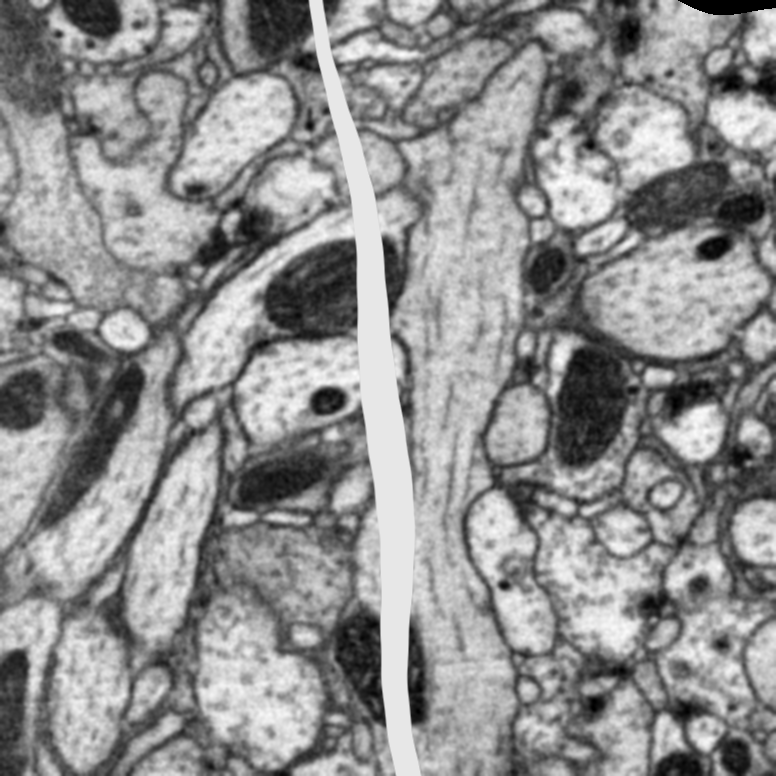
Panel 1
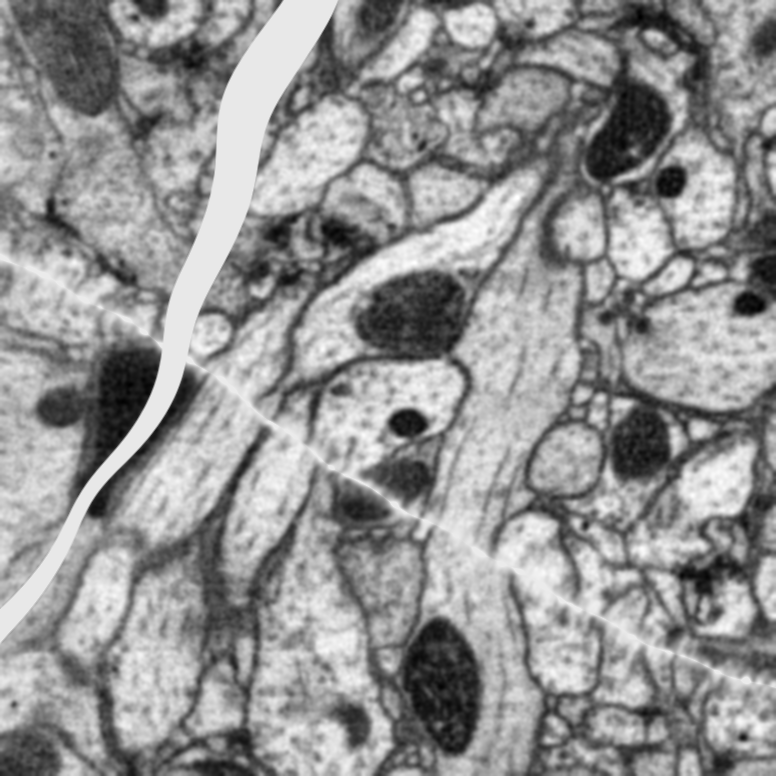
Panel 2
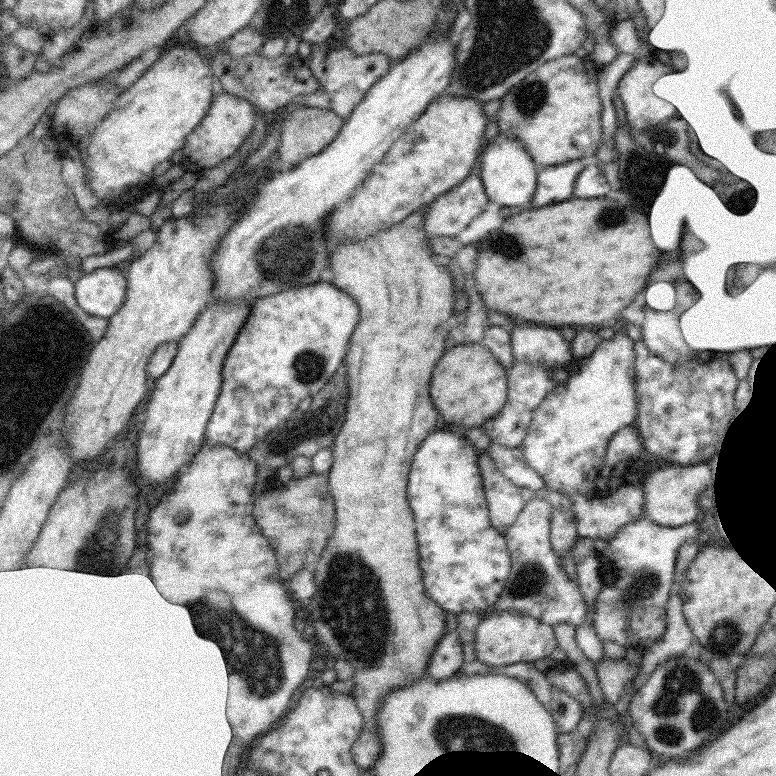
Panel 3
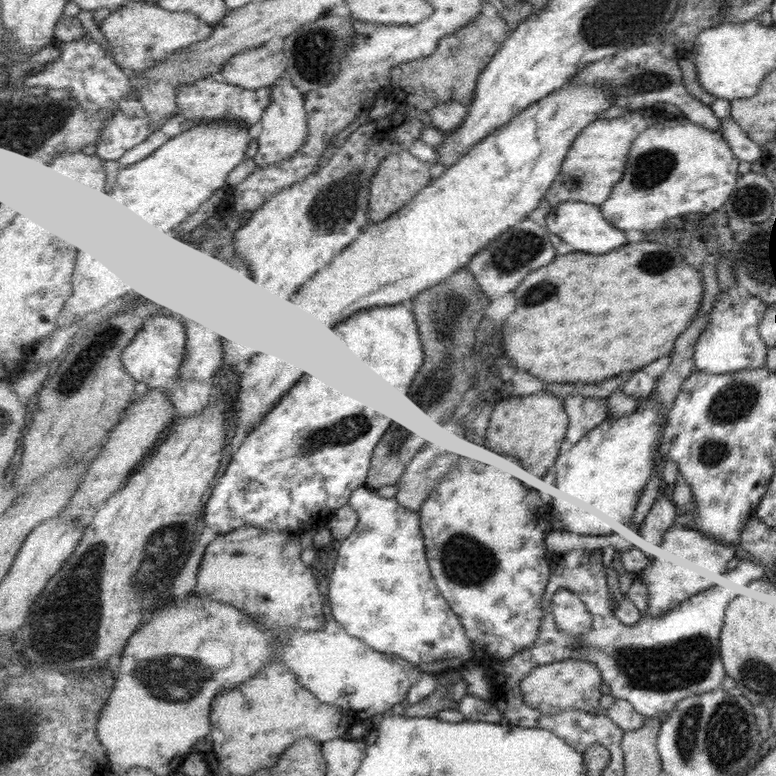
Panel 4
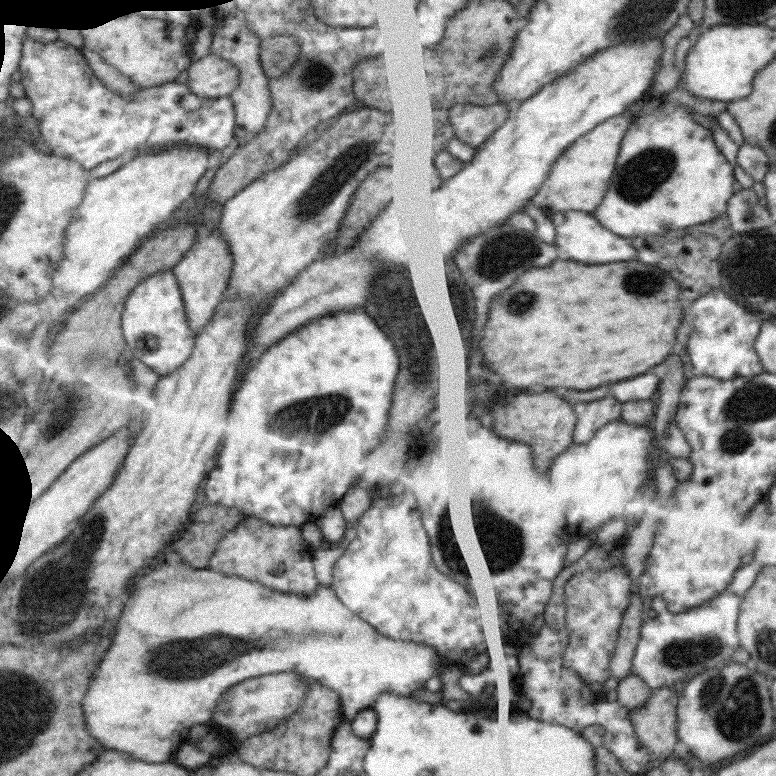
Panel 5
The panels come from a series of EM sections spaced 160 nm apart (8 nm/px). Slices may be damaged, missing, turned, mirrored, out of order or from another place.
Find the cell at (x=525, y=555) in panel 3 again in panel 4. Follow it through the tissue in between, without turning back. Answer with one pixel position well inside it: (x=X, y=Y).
(x=662, y=661)

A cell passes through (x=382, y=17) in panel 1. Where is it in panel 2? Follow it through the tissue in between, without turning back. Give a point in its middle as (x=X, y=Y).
(x=418, y=36)

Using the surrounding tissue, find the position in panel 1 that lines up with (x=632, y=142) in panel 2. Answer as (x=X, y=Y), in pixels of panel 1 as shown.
(x=574, y=102)

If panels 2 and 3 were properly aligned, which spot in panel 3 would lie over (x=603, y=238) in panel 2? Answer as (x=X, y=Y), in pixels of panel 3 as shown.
(x=468, y=157)

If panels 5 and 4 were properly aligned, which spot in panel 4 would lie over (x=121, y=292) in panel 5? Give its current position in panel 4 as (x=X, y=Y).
(x=122, y=329)

